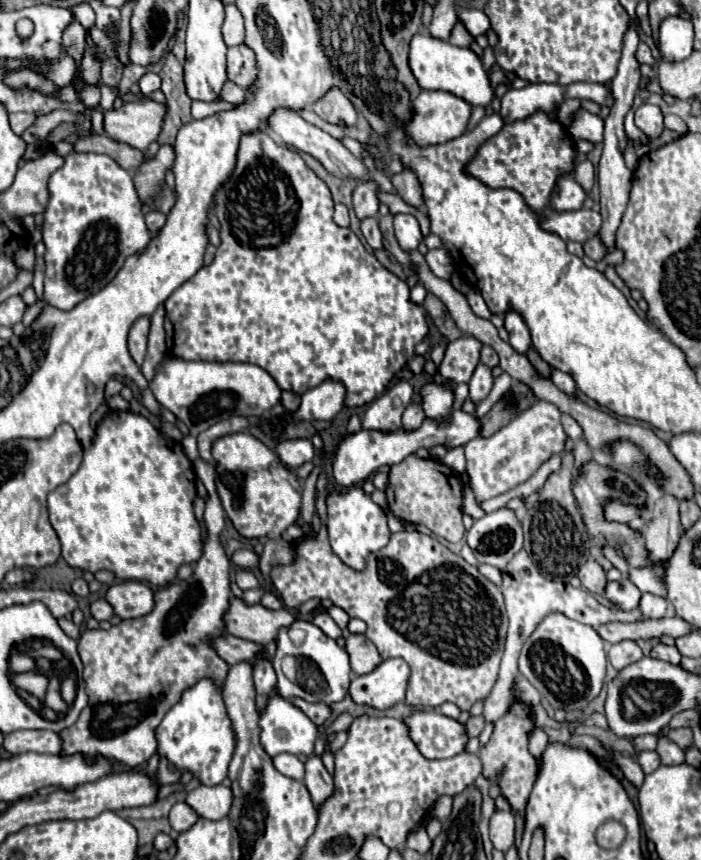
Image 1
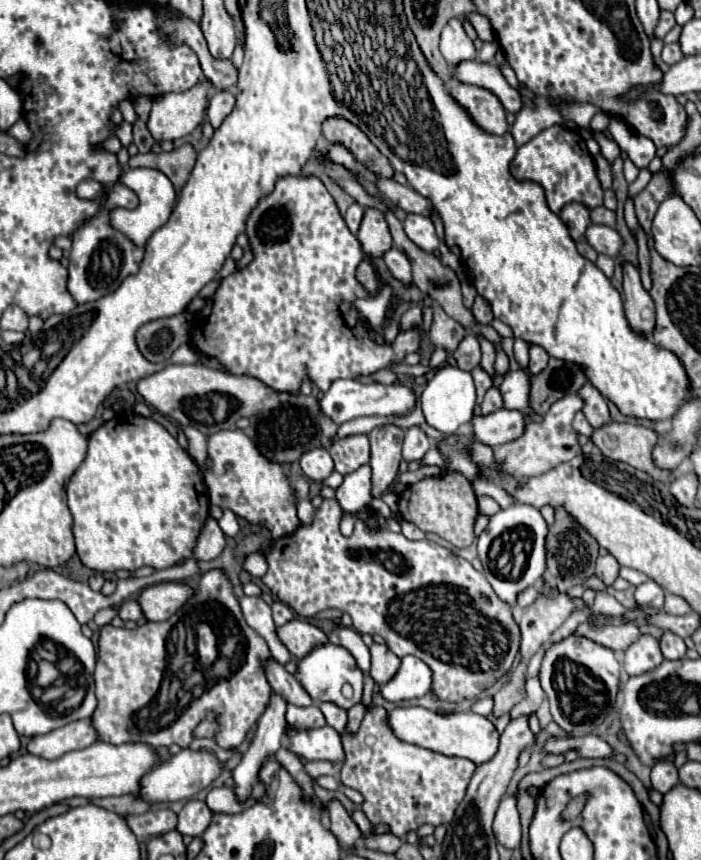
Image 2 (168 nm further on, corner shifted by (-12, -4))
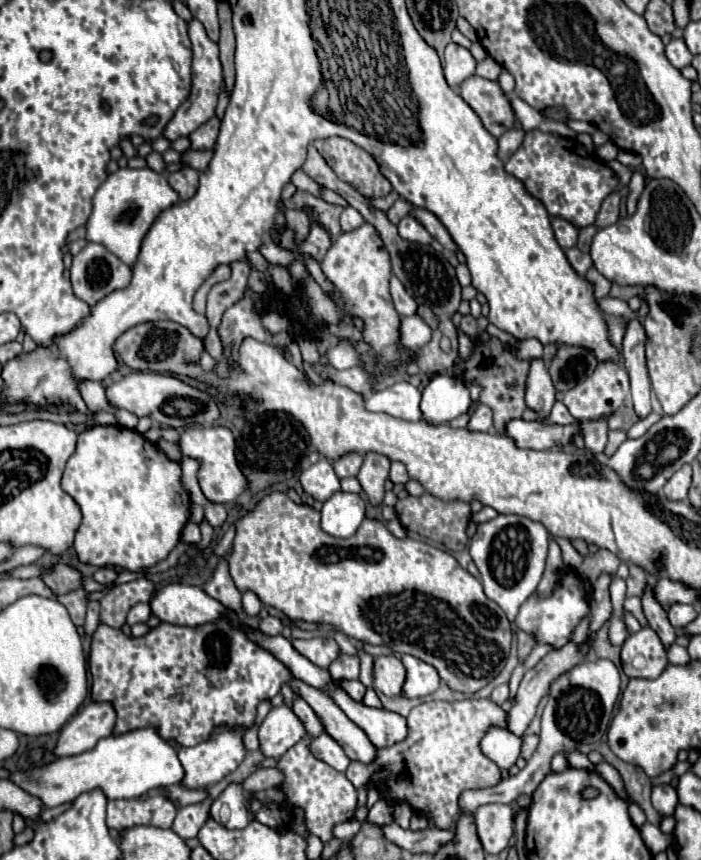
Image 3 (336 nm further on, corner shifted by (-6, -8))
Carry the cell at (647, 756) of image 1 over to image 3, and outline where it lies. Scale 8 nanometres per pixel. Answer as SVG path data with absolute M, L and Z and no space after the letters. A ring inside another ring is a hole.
M654 785L652 787L652 805L660 815L672 815L678 805L678 795L672 785Z

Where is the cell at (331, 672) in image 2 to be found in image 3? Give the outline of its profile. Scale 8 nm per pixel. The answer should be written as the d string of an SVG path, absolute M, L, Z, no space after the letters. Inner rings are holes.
M334 681L334 685L342 685L342 689L346 689L346 693L354 699L354 701L362 701L366 687L360 681Z

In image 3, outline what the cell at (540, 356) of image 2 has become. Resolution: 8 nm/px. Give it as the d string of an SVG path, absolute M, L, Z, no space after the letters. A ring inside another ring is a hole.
M542 359L530 361L530 373L526 379L526 405L530 409L540 411L542 415L548 415L554 405L554 385L550 381L548 369Z

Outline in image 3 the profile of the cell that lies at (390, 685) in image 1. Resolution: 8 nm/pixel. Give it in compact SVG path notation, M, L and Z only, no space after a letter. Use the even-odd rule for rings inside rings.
M402 655L400 659L406 667L406 681L402 687L402 697L408 697L408 699L426 697L438 689L440 677L432 665L424 663L412 655Z

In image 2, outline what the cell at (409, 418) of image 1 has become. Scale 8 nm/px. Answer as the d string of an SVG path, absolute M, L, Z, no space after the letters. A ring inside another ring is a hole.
M412 427L408 429L406 433L406 439L404 439L404 445L402 445L402 459L406 463L410 461L418 461L424 457L424 453L432 447L432 441L428 439L428 435L418 429L418 427Z

